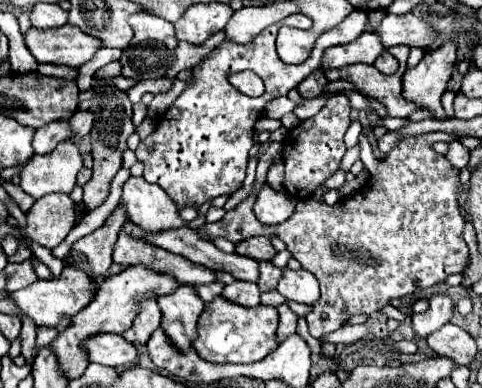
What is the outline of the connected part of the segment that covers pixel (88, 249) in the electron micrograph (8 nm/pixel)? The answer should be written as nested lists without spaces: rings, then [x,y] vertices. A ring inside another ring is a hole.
[[[117,207],[103,227],[99,227],[91,235],[73,243],[73,249],[87,257],[93,283],[97,283],[97,279],[105,277],[107,269],[111,267],[111,263],[113,263],[111,261],[111,249],[113,249],[113,243],[119,235],[119,227],[123,225],[125,219],[127,219],[127,213]]]

